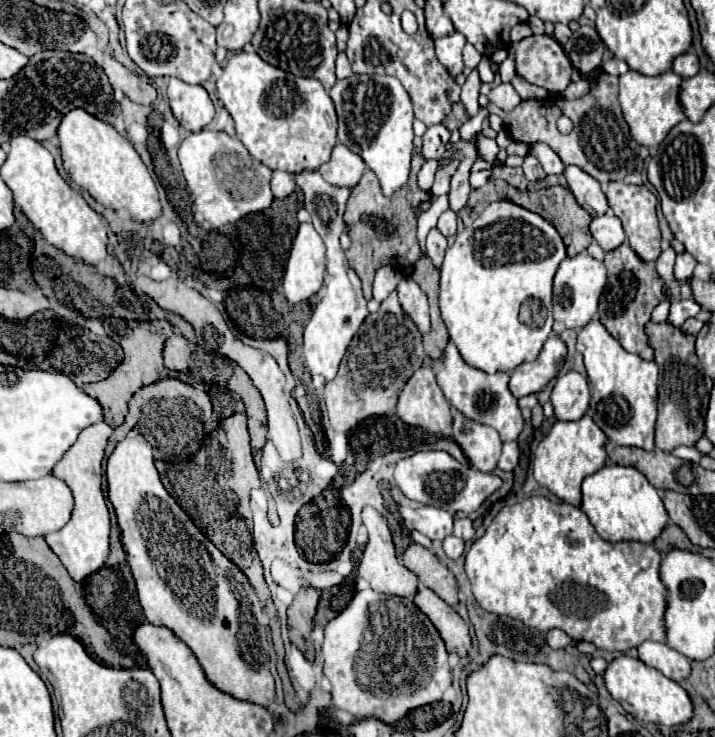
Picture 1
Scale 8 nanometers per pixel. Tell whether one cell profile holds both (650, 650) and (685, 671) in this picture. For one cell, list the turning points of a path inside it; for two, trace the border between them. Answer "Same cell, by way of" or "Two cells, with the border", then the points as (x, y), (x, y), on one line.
Same cell, by way of (686, 669)

